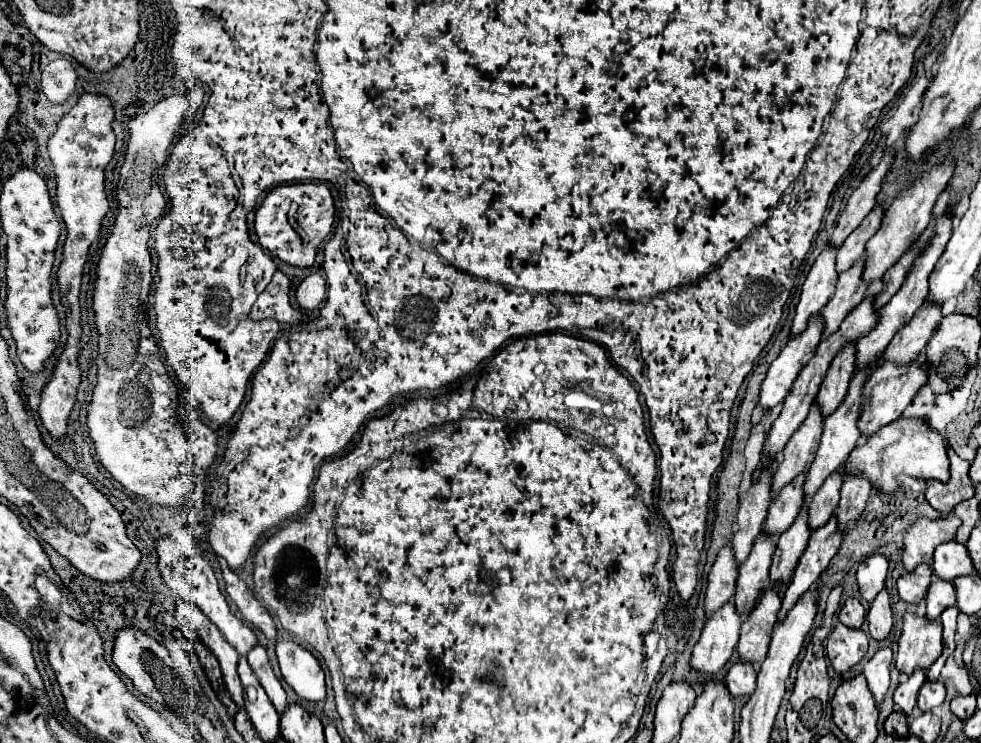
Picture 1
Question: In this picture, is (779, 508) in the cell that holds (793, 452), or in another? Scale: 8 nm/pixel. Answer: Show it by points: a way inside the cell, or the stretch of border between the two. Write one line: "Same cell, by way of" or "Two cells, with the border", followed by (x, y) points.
Two cells, with the border (772, 499), (779, 495), (783, 486), (789, 485), (801, 474), (805, 474)

